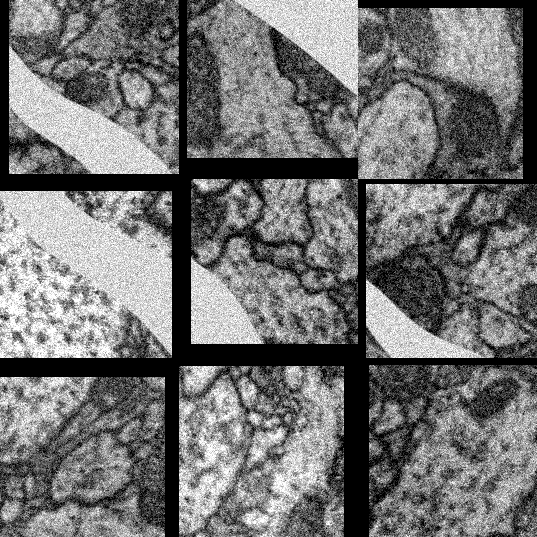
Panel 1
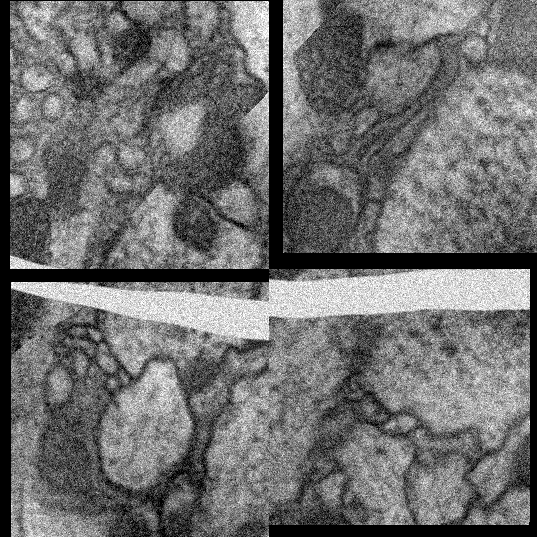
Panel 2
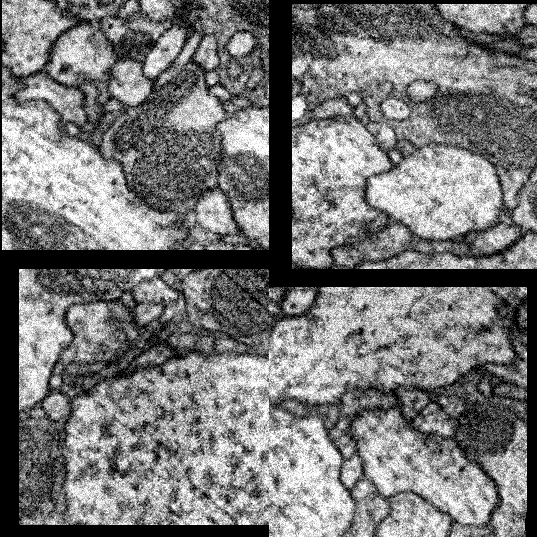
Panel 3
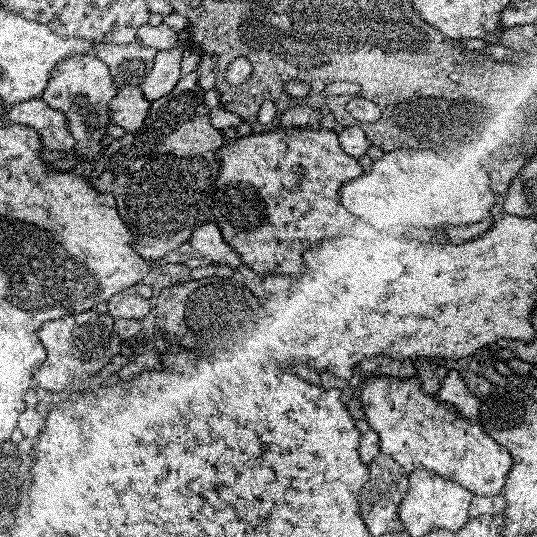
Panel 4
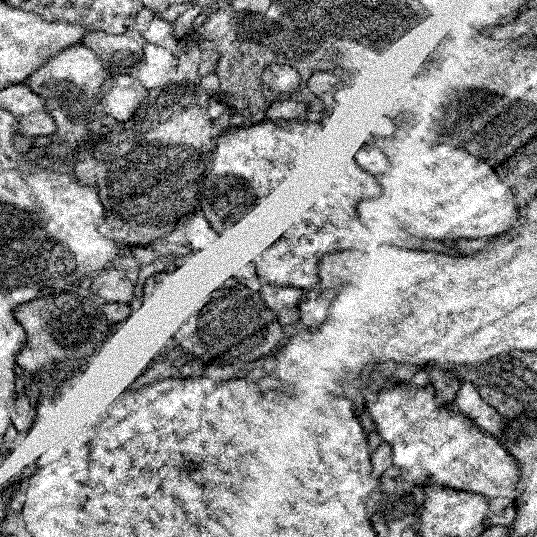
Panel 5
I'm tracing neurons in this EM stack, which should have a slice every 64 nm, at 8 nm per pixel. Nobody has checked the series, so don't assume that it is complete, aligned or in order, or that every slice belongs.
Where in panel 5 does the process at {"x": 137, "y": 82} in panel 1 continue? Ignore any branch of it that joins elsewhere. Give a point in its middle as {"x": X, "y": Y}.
{"x": 159, "y": 33}

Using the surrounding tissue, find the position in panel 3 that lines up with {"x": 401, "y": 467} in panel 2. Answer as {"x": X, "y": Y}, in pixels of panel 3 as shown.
{"x": 391, "y": 484}

